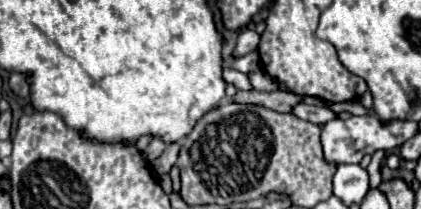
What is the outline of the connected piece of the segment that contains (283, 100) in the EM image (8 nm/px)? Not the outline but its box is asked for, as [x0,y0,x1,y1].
[234,89,302,113]

